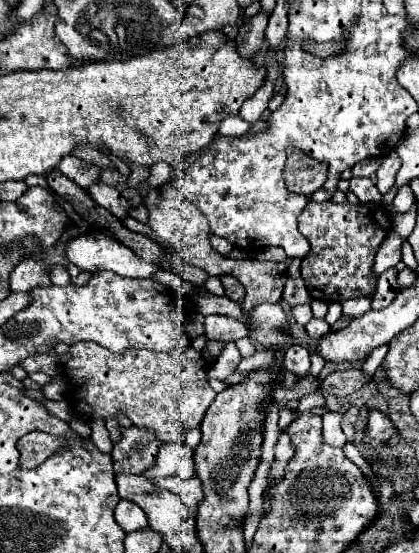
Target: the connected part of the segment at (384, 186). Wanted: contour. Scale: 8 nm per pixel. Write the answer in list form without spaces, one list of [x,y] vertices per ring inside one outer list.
[[[391,151],[391,153],[383,159],[381,167],[377,169],[377,189],[379,189],[381,195],[389,193],[391,187],[395,185],[395,175],[397,175],[399,167],[401,167],[401,161],[399,161],[397,153]]]

